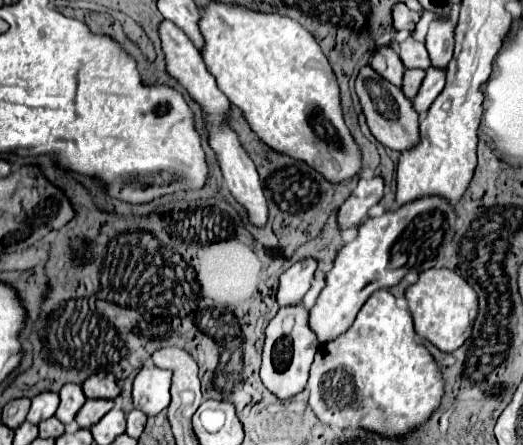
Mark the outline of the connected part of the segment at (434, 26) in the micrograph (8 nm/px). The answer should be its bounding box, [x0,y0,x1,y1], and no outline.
[427,17,455,67]

